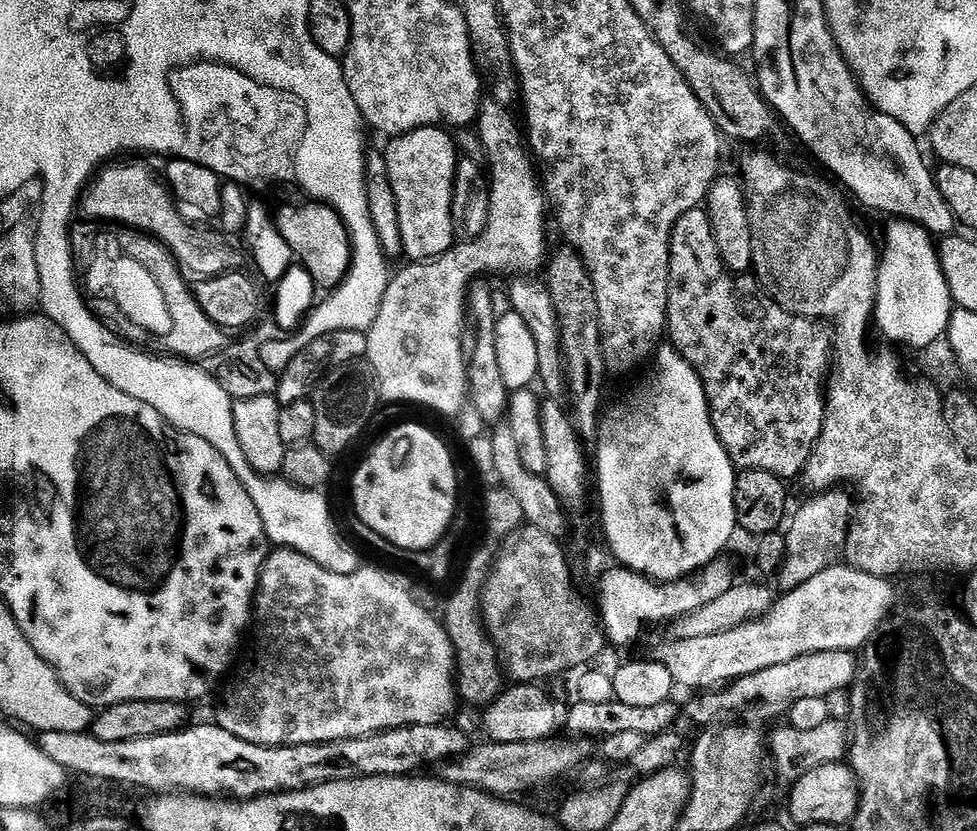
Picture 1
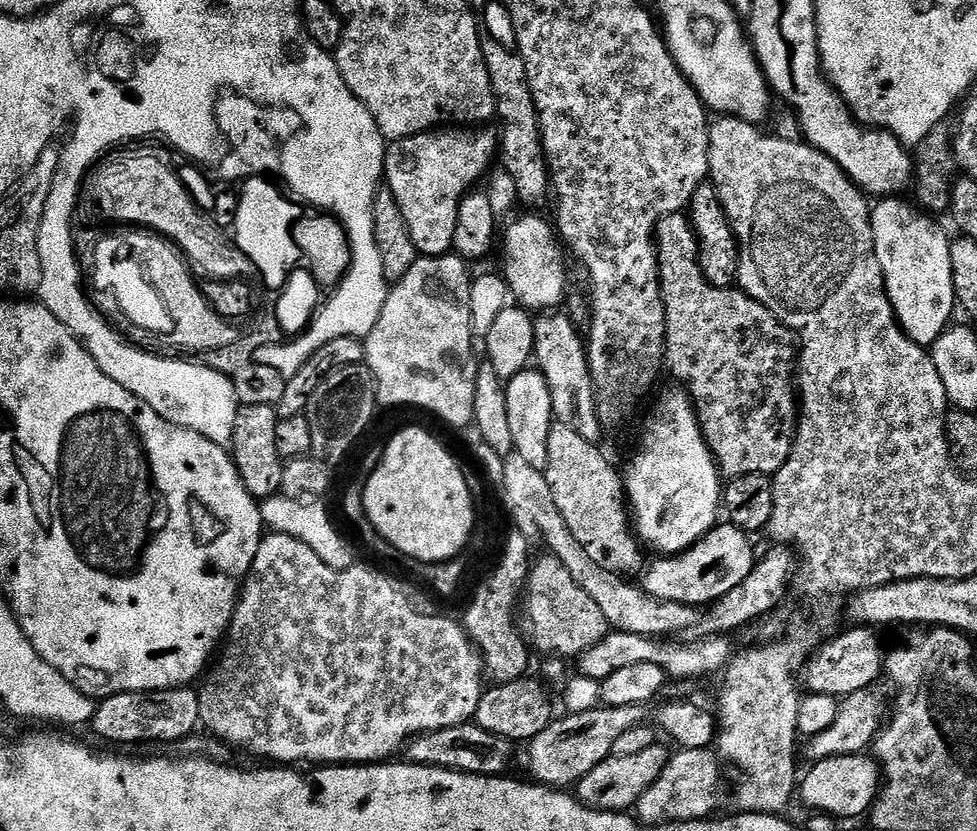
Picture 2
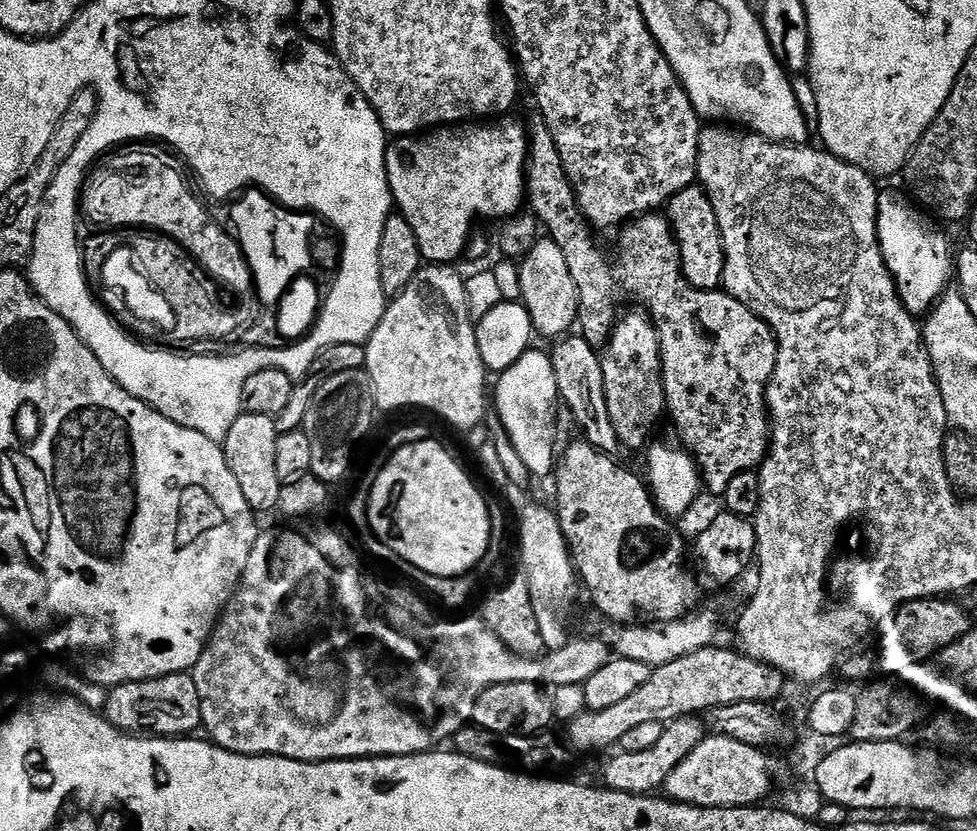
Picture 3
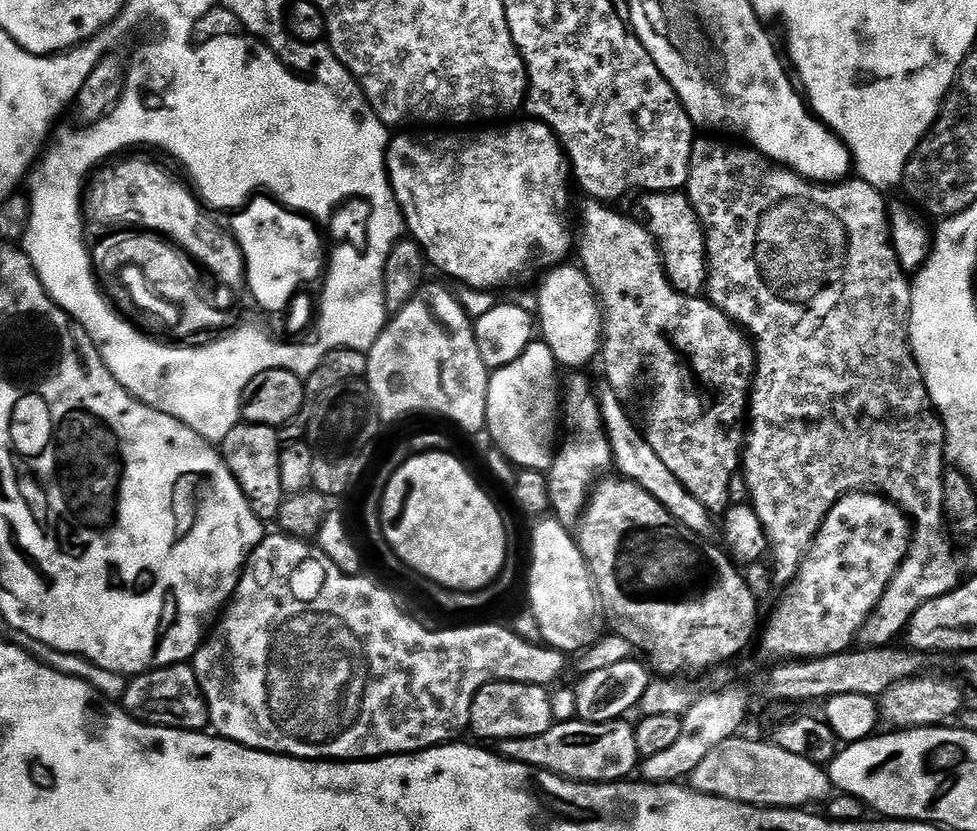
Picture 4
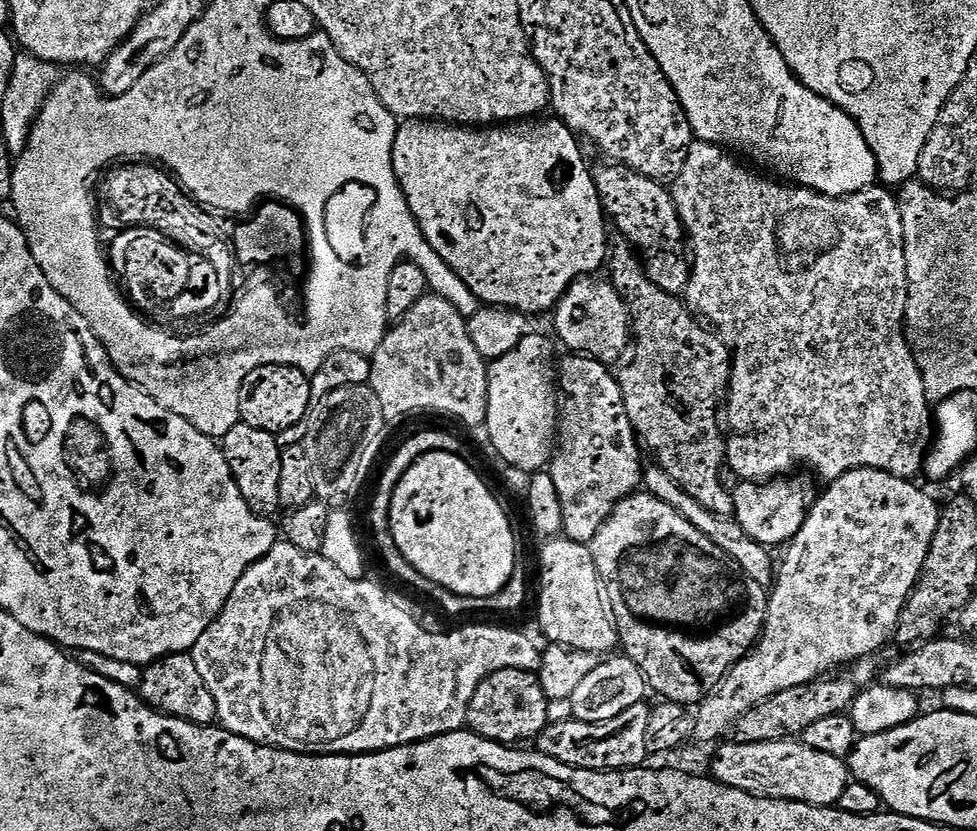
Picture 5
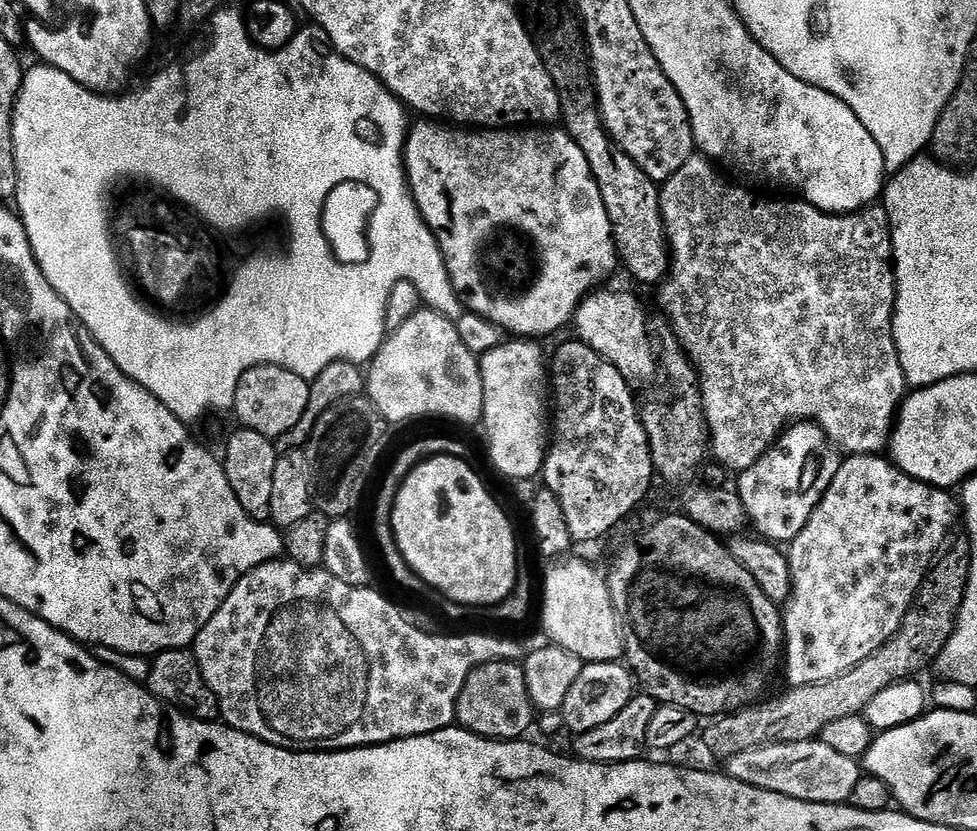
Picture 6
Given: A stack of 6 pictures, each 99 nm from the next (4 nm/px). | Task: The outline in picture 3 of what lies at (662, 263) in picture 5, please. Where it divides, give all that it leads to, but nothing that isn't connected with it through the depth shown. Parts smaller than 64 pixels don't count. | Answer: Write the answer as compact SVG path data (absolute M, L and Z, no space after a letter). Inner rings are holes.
M699 183L690 185L686 190L678 190L678 194L668 199L666 217L678 242L680 265L686 282L690 282L694 290L717 291L724 283L724 243L718 216L714 214L712 203Z

